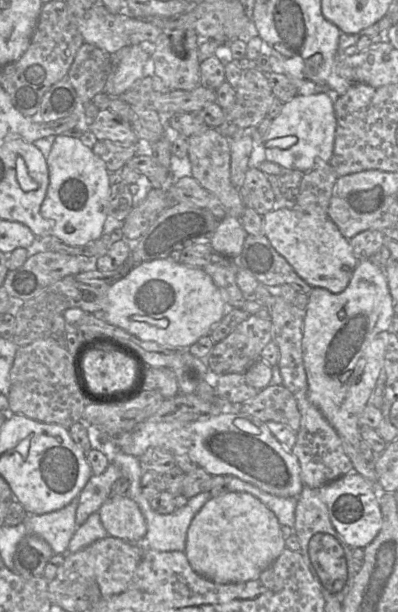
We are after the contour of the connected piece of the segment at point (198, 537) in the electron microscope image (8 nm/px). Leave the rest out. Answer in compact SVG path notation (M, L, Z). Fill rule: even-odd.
M246 492L211 497L193 518L187 532L185 554L192 569L218 584L257 579L286 548L275 514Z

